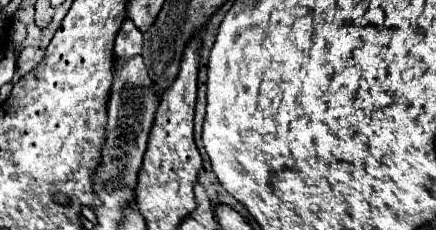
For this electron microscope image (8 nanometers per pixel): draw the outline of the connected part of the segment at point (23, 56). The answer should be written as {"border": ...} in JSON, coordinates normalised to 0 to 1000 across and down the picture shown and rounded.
{"border":[[[62,200],[62,209],[44,235],[44,252],[39,252],[39,313],[44,313],[44,322],[71,313],[71,296],[85,296],[85,287],[94,278],[99,243],[103,243],[103,217]]]}

